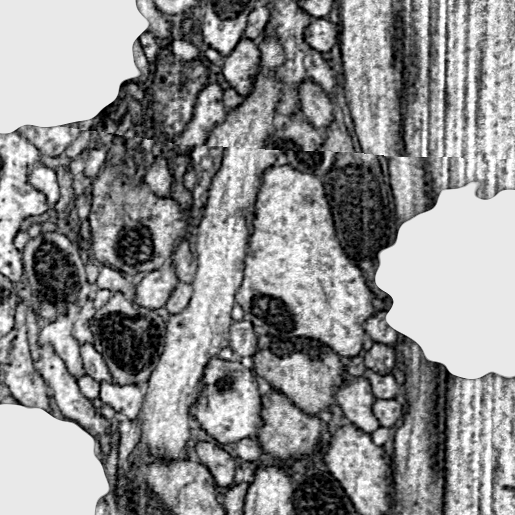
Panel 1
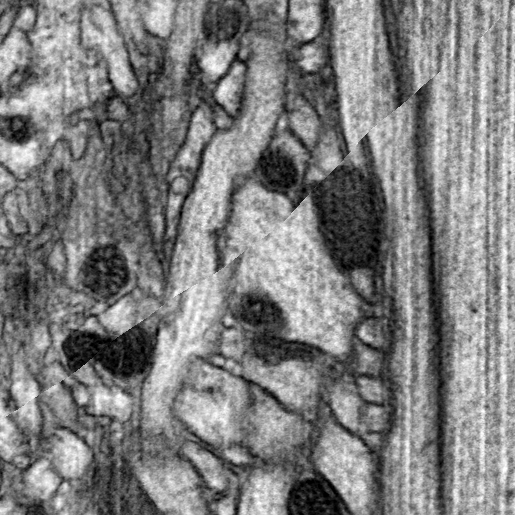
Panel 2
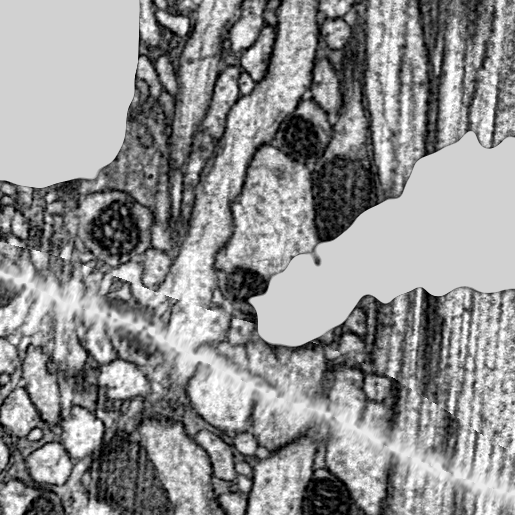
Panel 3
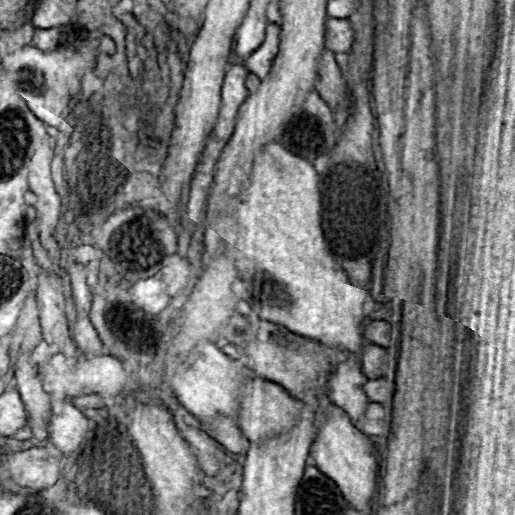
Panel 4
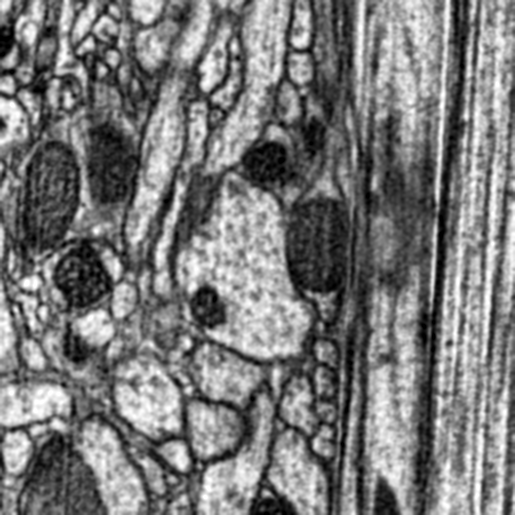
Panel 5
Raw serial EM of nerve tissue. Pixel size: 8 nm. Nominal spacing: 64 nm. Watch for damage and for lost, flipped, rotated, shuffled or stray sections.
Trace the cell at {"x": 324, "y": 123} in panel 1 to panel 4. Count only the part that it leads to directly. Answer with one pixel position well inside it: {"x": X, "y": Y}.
{"x": 330, "y": 84}

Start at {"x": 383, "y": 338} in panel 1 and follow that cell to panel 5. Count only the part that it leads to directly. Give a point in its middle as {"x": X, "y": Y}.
{"x": 327, "y": 353}

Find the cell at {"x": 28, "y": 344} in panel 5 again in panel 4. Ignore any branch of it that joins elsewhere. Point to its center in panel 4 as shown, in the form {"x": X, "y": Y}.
{"x": 85, "y": 336}

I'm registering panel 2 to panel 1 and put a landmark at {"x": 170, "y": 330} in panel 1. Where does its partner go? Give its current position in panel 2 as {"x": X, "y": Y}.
{"x": 163, "y": 337}

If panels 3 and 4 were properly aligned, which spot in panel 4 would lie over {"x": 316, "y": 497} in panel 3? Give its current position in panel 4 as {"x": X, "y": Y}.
{"x": 308, "y": 496}

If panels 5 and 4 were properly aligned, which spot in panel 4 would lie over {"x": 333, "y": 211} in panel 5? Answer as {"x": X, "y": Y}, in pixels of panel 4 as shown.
{"x": 365, "y": 178}

